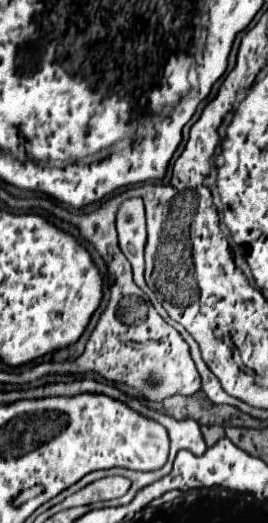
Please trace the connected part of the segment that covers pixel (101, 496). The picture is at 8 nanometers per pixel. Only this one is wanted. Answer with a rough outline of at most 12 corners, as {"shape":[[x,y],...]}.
{"shape":[[106,477],[70,495],[70,507],[122,497],[126,477]]}

